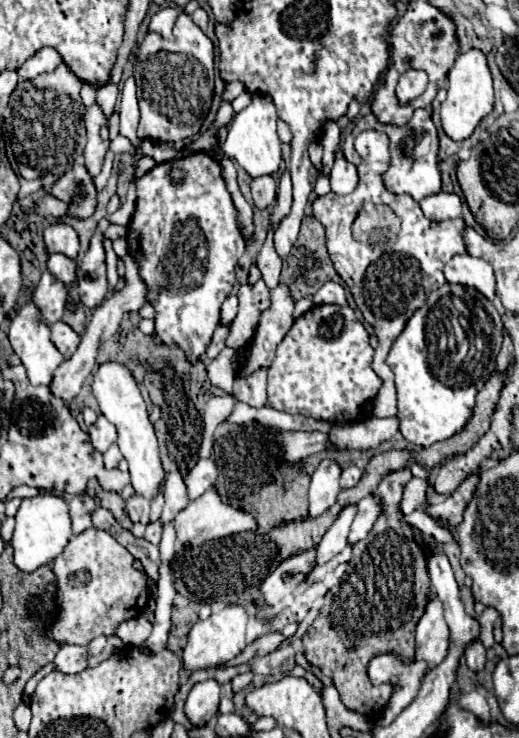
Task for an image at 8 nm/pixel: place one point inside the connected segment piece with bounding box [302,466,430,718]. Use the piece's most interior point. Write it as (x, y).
(381, 601)

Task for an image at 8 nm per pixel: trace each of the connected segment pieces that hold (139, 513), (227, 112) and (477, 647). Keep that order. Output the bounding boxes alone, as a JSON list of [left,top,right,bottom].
[[126,494,150,524],[216,102,234,128],[466,642,486,672]]

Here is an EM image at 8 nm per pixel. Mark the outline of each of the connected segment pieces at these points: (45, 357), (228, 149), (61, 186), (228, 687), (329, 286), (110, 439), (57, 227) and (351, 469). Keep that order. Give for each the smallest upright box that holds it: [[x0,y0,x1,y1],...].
[[8,302,64,386],[220,94,282,178],[52,164,96,218],[220,682,235,714],[314,282,346,304],[88,414,116,452],[44,222,78,258],[340,466,362,489]]

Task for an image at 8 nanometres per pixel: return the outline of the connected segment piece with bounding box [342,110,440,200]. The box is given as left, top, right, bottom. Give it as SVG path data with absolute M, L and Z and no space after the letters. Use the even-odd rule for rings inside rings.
M416 110L412 120L406 126L388 126L388 124L380 124L376 122L376 118L372 114L366 114L362 118L358 118L354 130L346 136L344 140L344 156L348 162L360 164L360 154L356 154L354 150L354 138L364 132L364 130L380 130L384 134L388 134L390 138L390 152L392 152L392 162L388 172L384 174L384 186L388 192L392 194L410 194L414 200L422 200L430 194L440 192L440 170L438 170L438 134L436 134L436 126L432 124L430 112L428 110Z

